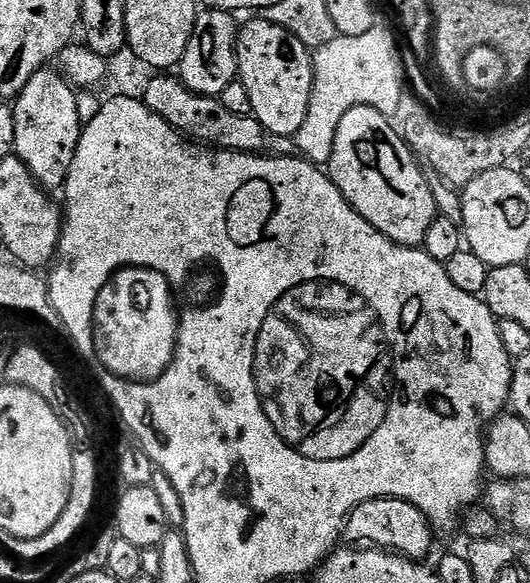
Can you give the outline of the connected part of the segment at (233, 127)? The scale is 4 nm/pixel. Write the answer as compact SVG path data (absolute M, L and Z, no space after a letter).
M166 72L155 73L154 79L140 101L149 110L156 112L156 116L160 116L179 134L215 150L235 150L241 154L257 154L263 149L262 145L268 141L265 128L253 114L236 116L236 112L228 112L228 108L224 108L221 97L209 98L192 92L182 83L181 78Z

